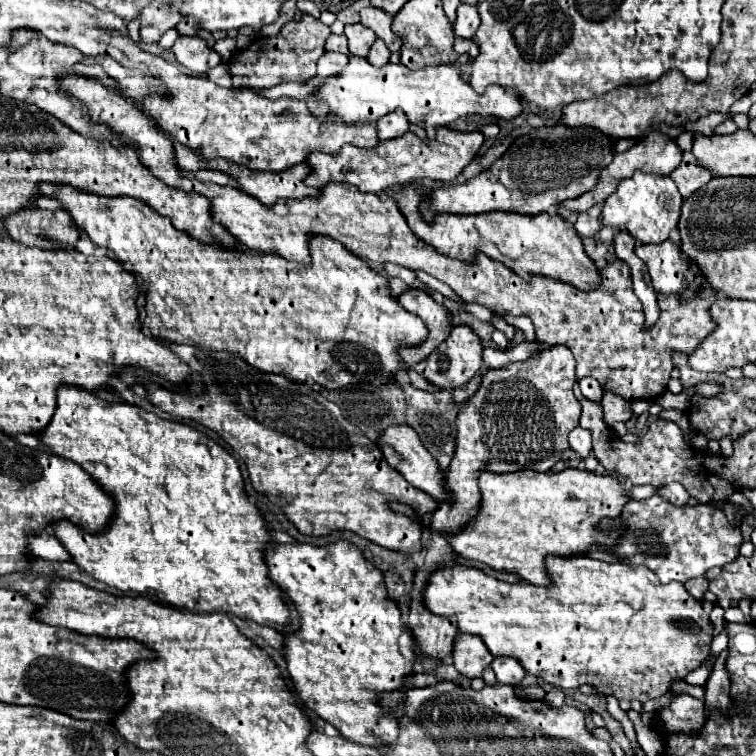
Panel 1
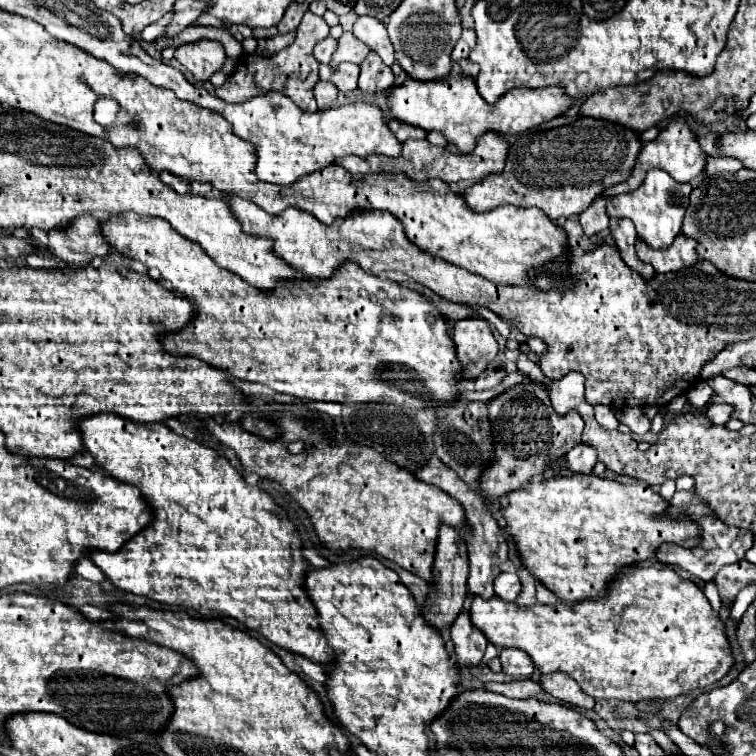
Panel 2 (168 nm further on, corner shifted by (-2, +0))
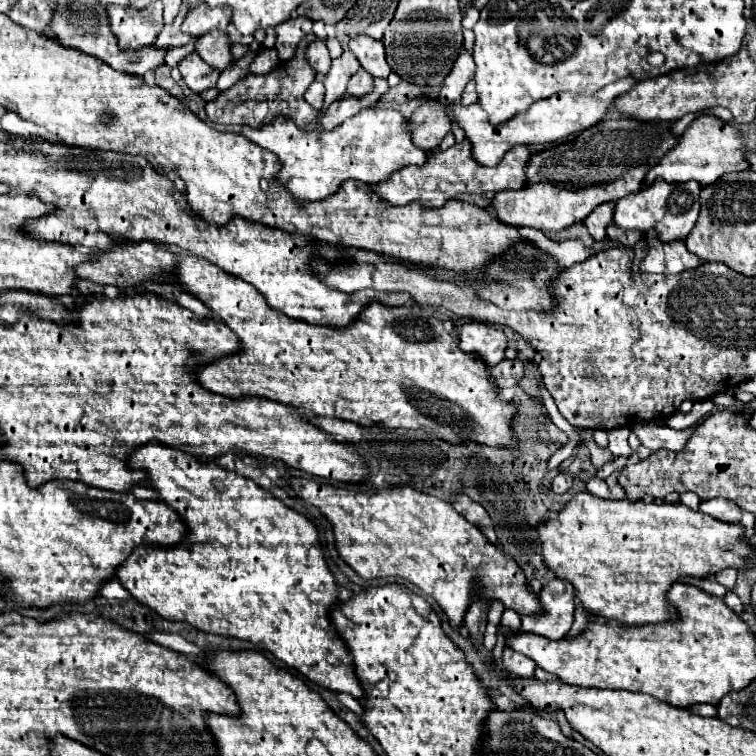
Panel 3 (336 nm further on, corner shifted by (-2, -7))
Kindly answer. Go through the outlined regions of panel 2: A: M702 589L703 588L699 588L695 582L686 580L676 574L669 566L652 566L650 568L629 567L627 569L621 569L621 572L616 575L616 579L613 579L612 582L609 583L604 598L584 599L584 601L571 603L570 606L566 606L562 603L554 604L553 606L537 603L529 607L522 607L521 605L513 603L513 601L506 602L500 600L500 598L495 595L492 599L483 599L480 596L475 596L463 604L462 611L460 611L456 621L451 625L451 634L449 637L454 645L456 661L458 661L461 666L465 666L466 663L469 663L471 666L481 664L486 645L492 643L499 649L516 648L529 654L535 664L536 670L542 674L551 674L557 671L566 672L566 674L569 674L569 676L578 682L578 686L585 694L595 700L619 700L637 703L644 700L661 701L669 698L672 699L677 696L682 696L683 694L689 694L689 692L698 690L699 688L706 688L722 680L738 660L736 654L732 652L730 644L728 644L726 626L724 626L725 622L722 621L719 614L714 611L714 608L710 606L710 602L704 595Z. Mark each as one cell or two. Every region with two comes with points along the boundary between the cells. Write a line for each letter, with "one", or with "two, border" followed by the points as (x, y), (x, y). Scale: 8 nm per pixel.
A: two, border (469, 600), (468, 616), (489, 642)

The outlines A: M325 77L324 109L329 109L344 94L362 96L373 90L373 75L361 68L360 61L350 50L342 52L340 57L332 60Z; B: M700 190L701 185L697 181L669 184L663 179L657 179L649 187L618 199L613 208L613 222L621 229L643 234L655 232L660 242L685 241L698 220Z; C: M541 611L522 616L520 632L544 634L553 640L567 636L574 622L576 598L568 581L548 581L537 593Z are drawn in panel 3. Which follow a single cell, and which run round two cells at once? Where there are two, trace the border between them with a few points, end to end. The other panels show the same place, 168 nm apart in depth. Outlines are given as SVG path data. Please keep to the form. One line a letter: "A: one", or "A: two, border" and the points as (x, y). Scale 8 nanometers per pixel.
A: two, border (361, 68), (347, 81), (347, 93)
B: one
C: one

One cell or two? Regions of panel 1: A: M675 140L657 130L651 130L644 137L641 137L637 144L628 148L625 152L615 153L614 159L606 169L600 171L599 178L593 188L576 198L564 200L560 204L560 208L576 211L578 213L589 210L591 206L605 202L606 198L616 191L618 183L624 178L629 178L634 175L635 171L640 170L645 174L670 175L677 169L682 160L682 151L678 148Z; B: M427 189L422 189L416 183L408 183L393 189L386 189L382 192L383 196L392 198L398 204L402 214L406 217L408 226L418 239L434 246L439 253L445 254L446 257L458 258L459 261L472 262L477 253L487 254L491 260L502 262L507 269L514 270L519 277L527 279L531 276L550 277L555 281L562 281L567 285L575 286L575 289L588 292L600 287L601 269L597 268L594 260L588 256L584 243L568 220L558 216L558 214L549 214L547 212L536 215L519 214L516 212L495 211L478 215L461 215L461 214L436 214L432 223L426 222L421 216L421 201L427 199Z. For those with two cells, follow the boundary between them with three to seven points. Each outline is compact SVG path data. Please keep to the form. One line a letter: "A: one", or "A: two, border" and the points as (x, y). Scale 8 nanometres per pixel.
A: one
B: one

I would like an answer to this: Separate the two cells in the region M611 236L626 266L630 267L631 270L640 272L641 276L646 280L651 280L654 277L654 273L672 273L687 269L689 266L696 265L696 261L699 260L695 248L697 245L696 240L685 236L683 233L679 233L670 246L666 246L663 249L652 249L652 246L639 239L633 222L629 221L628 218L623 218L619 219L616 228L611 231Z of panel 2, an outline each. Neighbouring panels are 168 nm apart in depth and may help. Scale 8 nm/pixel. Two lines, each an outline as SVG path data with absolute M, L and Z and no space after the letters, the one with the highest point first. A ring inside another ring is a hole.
M628 218L619 219L616 228L611 231L611 236L626 266L630 267L631 270L640 272L644 279L651 280L655 273L652 265L639 260L635 252L635 243L639 236L637 236L633 222L629 221Z
M679 233L672 244L663 249L652 249L644 240L637 239L635 252L639 260L652 265L655 273L672 273L696 265L699 260L696 245L694 238Z

